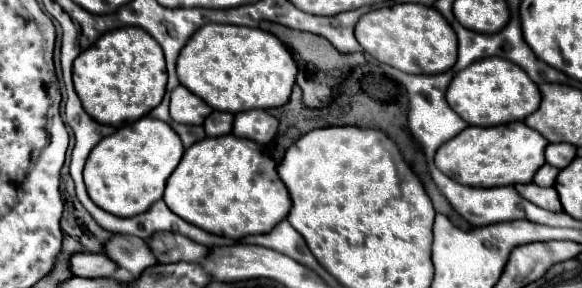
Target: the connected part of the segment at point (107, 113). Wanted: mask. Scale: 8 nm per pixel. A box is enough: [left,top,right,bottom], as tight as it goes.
[73,27,167,125]

